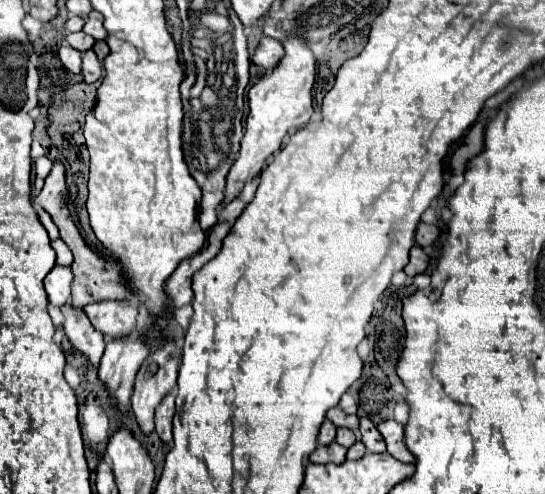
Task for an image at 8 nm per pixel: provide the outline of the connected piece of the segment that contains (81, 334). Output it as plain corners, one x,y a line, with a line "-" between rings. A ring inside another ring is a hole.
70,304
62,308
66,322
64,322
64,330
66,336
70,340
70,344
74,346
74,350
78,350
92,368
98,368
98,362
104,354
104,340
102,334
98,330
92,328
90,320
86,318
84,310
74,310

